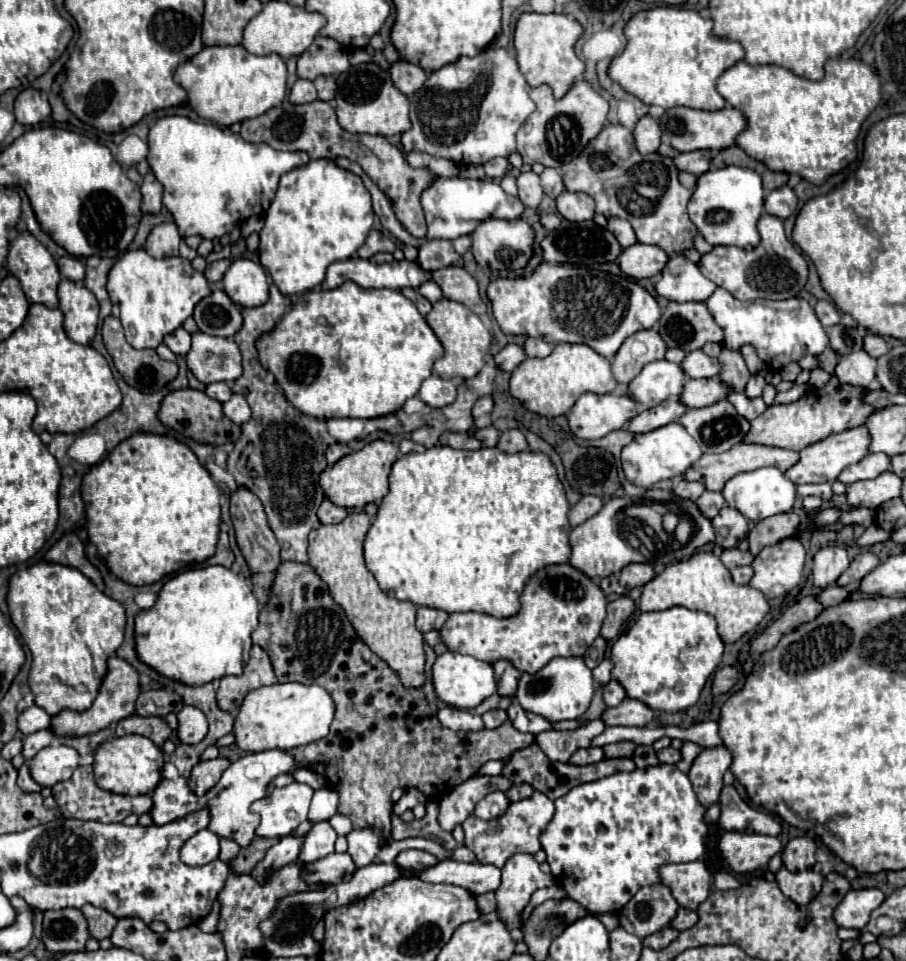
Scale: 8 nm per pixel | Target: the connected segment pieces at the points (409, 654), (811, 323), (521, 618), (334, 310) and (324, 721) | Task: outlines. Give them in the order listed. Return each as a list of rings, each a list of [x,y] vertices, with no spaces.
[[[348,513],[342,523],[322,525],[308,535],[308,563],[328,585],[332,599],[344,609],[358,637],[400,677],[404,687],[424,685],[424,639],[416,629],[416,607],[410,601],[390,599],[364,565],[362,541],[370,527],[366,513]]]
[[[718,287],[706,301],[706,307],[718,327],[724,331],[722,345],[726,349],[740,351],[744,345],[752,345],[756,355],[774,371],[780,371],[792,361],[800,361],[804,355],[820,355],[828,347],[828,335],[822,323],[808,301],[800,297],[784,301],[738,301],[726,289]]]
[[[560,563],[546,565],[528,579],[520,595],[520,611],[516,615],[498,619],[476,611],[450,613],[448,621],[440,629],[440,637],[448,651],[472,655],[490,665],[506,659],[518,671],[534,675],[554,657],[582,657],[600,635],[604,617],[604,591],[570,563]]]
[[[346,281],[340,287],[330,289],[330,291],[312,289],[312,291],[302,293],[300,299],[298,299],[298,303],[292,305],[292,309],[282,315],[282,319],[280,319],[278,325],[274,329],[270,329],[268,333],[262,333],[256,339],[256,349],[258,349],[260,363],[264,365],[264,369],[268,369],[276,377],[276,383],[282,387],[286,399],[296,409],[300,409],[304,415],[310,415],[310,417],[316,417],[316,419],[330,419],[330,417],[360,417],[360,419],[370,419],[370,417],[376,417],[376,415],[394,413],[394,411],[402,409],[404,401],[410,399],[410,397],[414,397],[418,393],[422,381],[432,375],[434,361],[438,357],[442,357],[442,353],[444,353],[442,343],[438,341],[438,337],[434,335],[434,331],[430,329],[430,325],[426,323],[426,319],[420,315],[420,311],[416,309],[416,305],[410,299],[406,299],[400,291],[396,291],[396,289],[364,289],[364,287],[360,287],[360,285],[352,283],[352,281]]]
[[[274,683],[268,687],[258,687],[250,691],[234,719],[234,737],[236,745],[248,753],[266,751],[266,749],[292,749],[308,745],[312,741],[328,735],[330,723],[334,717],[334,701],[318,685],[302,683]]]

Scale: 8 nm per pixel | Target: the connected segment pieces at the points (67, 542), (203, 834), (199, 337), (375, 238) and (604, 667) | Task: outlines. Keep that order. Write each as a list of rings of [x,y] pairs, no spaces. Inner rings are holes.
[[[68,531],[62,535],[62,539],[58,539],[50,551],[46,551],[46,561],[50,563],[64,563],[70,567],[80,569],[88,579],[92,579],[94,583],[102,583],[102,577],[98,573],[98,569],[86,559],[84,555],[84,547],[78,539],[78,535],[74,531]]]
[[[204,829],[198,831],[194,837],[190,837],[182,849],[180,849],[180,859],[186,865],[206,865],[214,859],[218,859],[220,845],[218,845],[218,835]]]
[[[202,331],[192,335],[192,349],[186,353],[186,365],[202,383],[234,381],[242,375],[242,357],[234,339],[212,337]]]
[[[372,229],[372,231],[368,233],[364,245],[358,249],[358,255],[360,255],[362,259],[370,259],[372,255],[376,255],[376,253],[380,253],[380,251],[392,253],[394,249],[396,249],[396,247],[394,247],[394,243],[392,243],[388,237],[384,237],[380,231]]]
[[[604,659],[592,673],[594,673],[594,681],[598,683],[598,685],[608,685],[610,683],[610,671],[612,671],[612,663],[608,661],[608,659]]]

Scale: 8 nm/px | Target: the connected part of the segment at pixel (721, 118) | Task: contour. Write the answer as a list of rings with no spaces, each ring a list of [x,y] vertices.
[[[674,107],[666,109],[664,115],[658,119],[662,133],[668,137],[670,145],[676,151],[696,151],[696,149],[710,149],[720,151],[724,147],[736,145],[736,135],[744,131],[746,119],[734,107],[724,107],[718,111],[698,111],[690,107]]]

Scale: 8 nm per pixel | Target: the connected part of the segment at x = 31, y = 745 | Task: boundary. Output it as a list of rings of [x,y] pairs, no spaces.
[[[48,729],[36,731],[36,733],[32,733],[32,735],[26,735],[26,737],[24,737],[24,747],[22,747],[24,759],[30,761],[40,749],[48,747],[48,745],[52,743],[52,739],[54,739],[54,735],[52,735],[52,731],[48,731]]]

